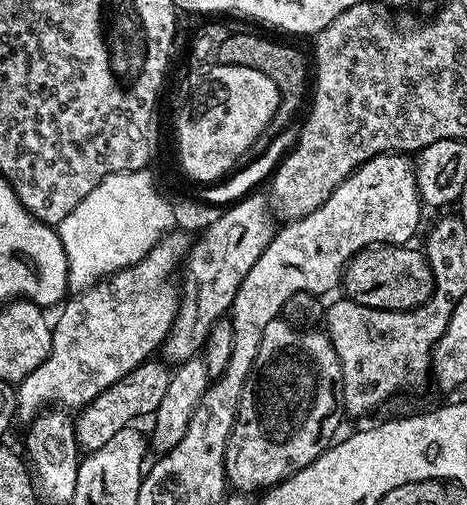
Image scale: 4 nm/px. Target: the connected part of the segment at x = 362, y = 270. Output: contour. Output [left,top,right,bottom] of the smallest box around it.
[341,245,435,311]

